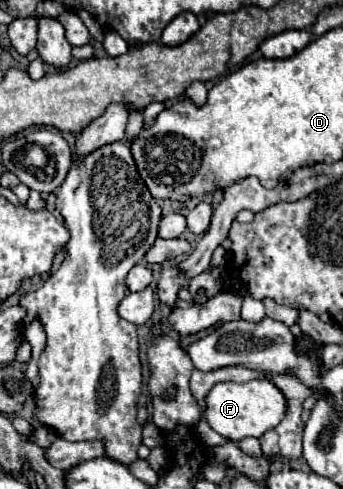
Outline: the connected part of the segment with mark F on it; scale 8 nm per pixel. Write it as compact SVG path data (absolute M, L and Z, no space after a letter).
M252 379L248 383L218 383L206 395L204 417L208 425L230 441L242 441L246 437L262 437L268 429L274 429L286 413L286 399L280 389L268 379Z

